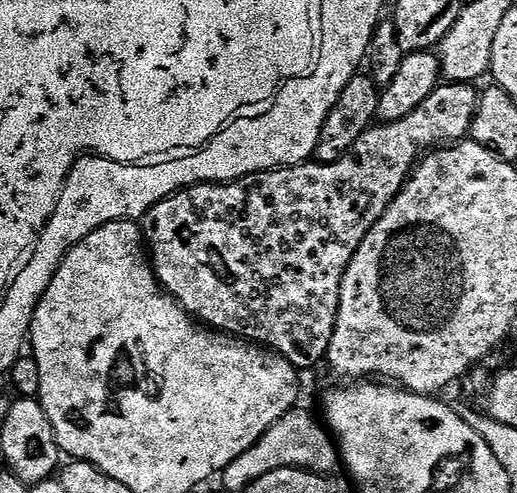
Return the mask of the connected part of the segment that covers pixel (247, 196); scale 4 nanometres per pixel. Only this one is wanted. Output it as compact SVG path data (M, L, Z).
M445 81L435 89L435 93L431 93L431 97L427 97L427 101L423 101L423 105L419 105L419 109L415 109L415 113L407 113L407 117L394 123L381 123L366 129L363 137L359 137L359 141L355 141L353 148L339 161L334 163L306 161L299 167L276 167L274 171L260 171L242 179L235 179L231 183L197 183L193 187L184 187L182 191L176 191L171 197L159 201L159 205L151 208L139 223L157 280L194 319L202 324L250 340L258 345L264 345L270 351L276 351L287 361L291 361L291 365L295 368L304 369L304 367L315 366L320 359L322 362L328 356L331 337L335 333L335 321L339 313L343 277L347 273L347 265L351 265L351 257L355 257L359 245L363 245L363 237L367 237L375 221L379 221L379 217L387 213L391 201L395 201L395 197L405 186L405 180L413 174L413 169L423 153L440 148L442 145L452 145L464 140L472 132L478 98L479 91L474 84Z

